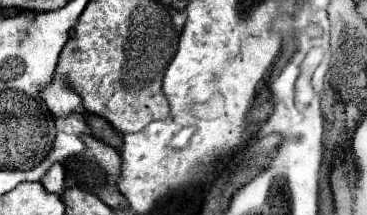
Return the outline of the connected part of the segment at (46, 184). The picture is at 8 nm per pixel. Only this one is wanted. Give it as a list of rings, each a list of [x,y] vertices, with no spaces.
[[[54,163],[48,173],[40,179],[42,187],[48,191],[48,193],[56,193],[60,195],[64,191],[64,167],[60,163]]]

